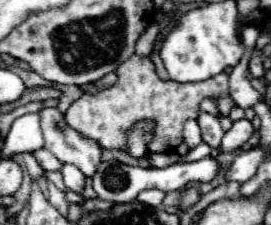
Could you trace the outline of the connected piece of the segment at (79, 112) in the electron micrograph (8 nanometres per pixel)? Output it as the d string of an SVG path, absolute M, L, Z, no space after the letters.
M132 55L116 69L118 81L110 87L98 89L96 93L84 93L78 101L70 105L64 113L64 119L72 129L76 129L82 137L92 139L100 145L100 149L118 149L126 151L126 135L134 129L138 121L150 119L152 121L152 141L148 143L150 153L170 153L182 143L182 127L188 119L196 119L200 113L202 99L210 97L218 101L220 113L228 115L234 109L234 101L228 93L228 75L220 73L200 83L176 83L176 81L162 81L156 71L154 63L148 57Z

